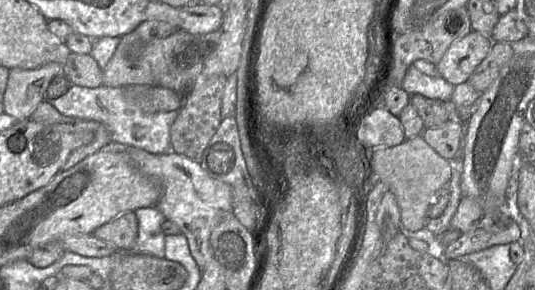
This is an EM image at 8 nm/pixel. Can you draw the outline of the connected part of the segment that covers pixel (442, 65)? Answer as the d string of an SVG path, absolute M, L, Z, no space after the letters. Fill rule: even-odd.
M473 30L455 40L436 65L439 75L453 86L467 82L489 53L492 43L489 36Z

